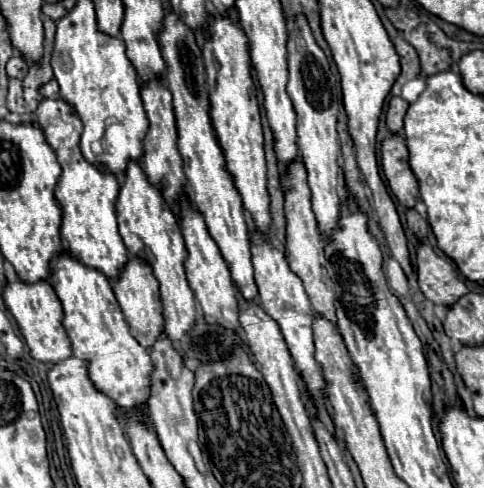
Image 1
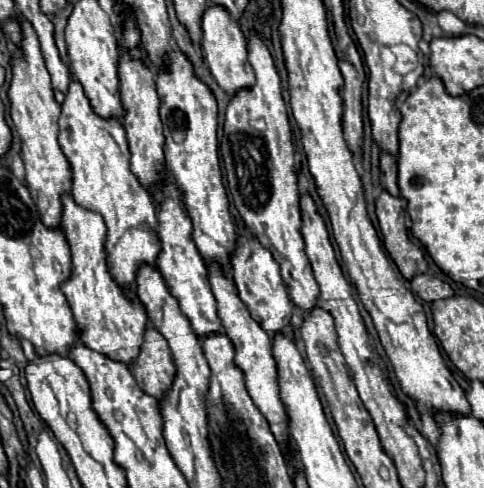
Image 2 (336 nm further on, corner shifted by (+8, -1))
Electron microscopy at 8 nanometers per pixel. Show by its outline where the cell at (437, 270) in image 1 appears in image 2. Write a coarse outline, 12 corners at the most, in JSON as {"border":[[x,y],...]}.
{"border":[[376,198],[384,248],[402,276],[426,272],[422,250],[408,238],[404,198]]}

